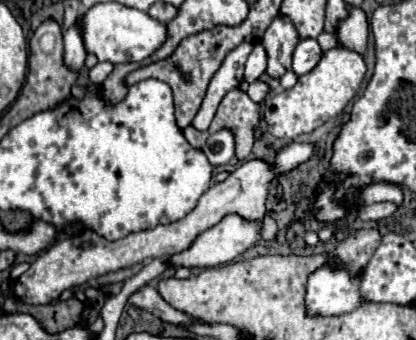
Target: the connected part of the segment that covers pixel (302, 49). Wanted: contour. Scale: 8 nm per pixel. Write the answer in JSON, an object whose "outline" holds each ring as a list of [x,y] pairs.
{"outline":[[[306,38],[306,40],[300,40],[296,50],[294,50],[294,60],[292,60],[292,70],[296,76],[302,76],[302,74],[308,74],[316,64],[318,60],[322,58],[322,50],[318,46],[316,40],[312,38]]]}

